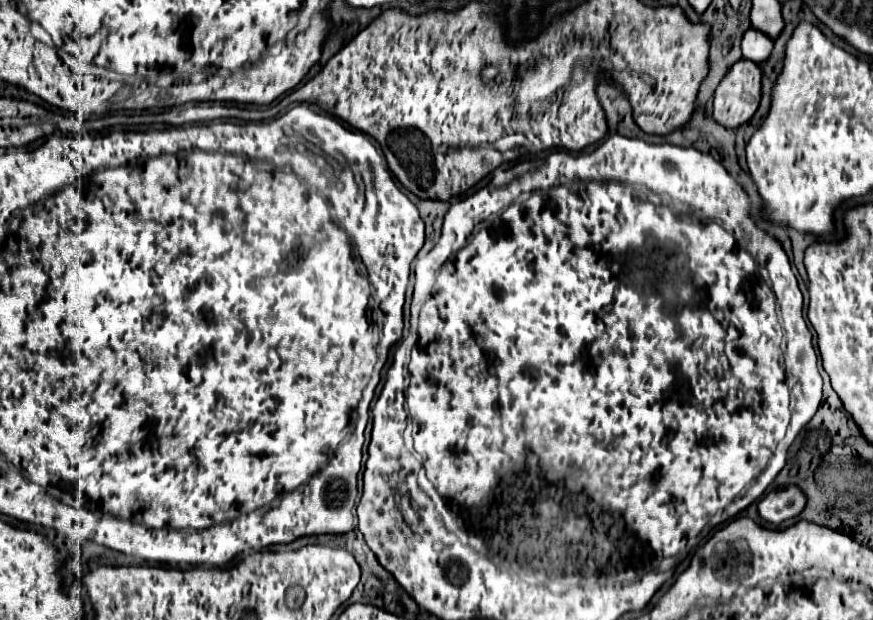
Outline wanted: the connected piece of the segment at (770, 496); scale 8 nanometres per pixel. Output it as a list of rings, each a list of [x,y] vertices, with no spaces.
[[[788,486],[782,490],[768,492],[758,502],[758,514],[762,520],[770,524],[782,524],[788,518],[798,516],[806,506],[806,498],[796,486]]]

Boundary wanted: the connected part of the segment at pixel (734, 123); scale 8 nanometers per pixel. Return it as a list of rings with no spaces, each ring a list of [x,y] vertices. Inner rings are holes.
[[[738,60],[726,72],[726,76],[722,78],[722,82],[718,84],[718,88],[714,92],[714,106],[712,106],[712,116],[720,126],[734,130],[752,118],[752,114],[756,112],[756,108],[760,104],[760,78],[762,78],[762,72],[760,72],[758,64],[754,64],[752,60]],[[744,94],[748,94],[752,100],[746,102],[742,98]]]

